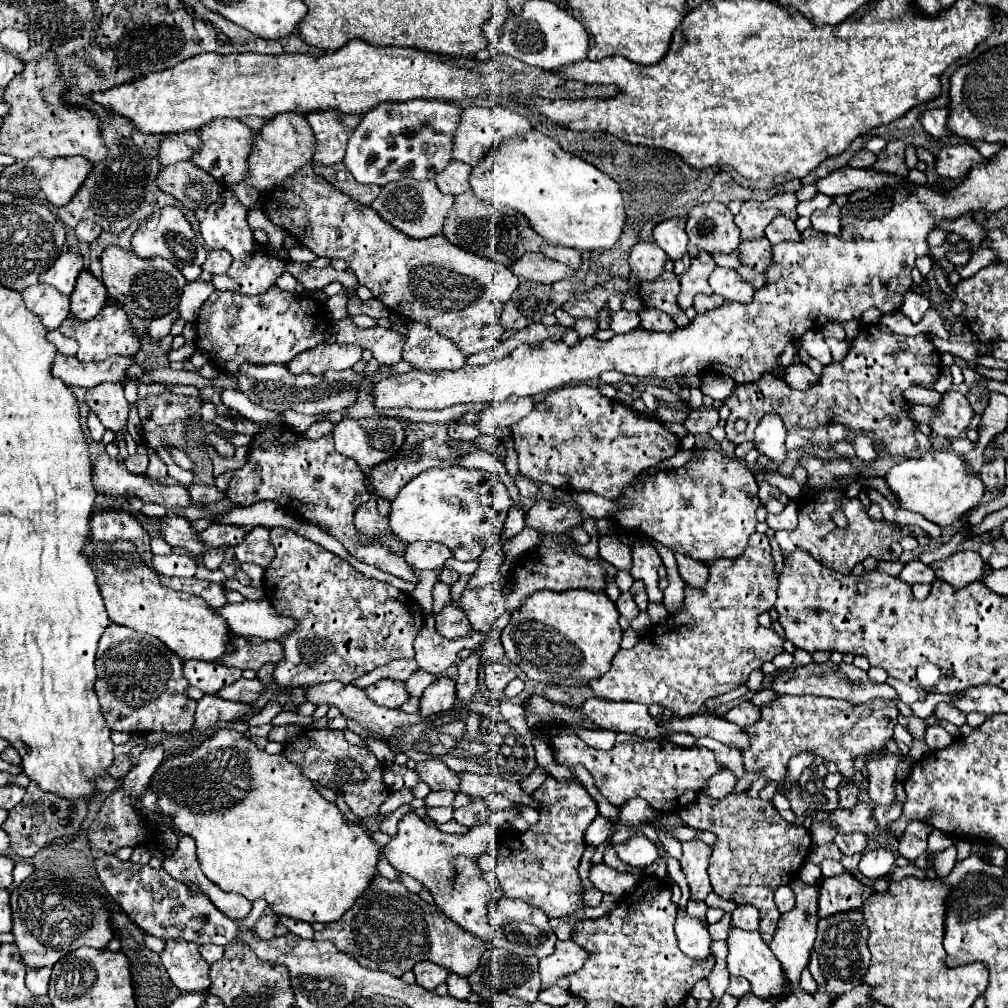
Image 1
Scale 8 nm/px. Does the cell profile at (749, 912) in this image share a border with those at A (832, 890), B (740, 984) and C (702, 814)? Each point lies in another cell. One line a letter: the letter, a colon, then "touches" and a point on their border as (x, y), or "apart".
A: apart
B: apart
C: touches (756, 909)

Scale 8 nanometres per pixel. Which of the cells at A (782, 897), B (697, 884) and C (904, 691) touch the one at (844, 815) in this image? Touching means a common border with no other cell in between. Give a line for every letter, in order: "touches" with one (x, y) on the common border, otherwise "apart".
A: apart
B: apart
C: apart

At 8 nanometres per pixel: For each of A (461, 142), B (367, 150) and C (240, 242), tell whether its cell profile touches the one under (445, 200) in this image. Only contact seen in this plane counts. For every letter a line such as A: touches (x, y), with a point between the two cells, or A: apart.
A: apart
B: touches (409, 178)
C: apart

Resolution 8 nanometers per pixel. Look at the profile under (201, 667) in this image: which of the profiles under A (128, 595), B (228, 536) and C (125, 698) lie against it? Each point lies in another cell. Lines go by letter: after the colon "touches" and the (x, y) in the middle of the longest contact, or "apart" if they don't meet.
A: touches (201, 659)
B: apart
C: touches (183, 673)

